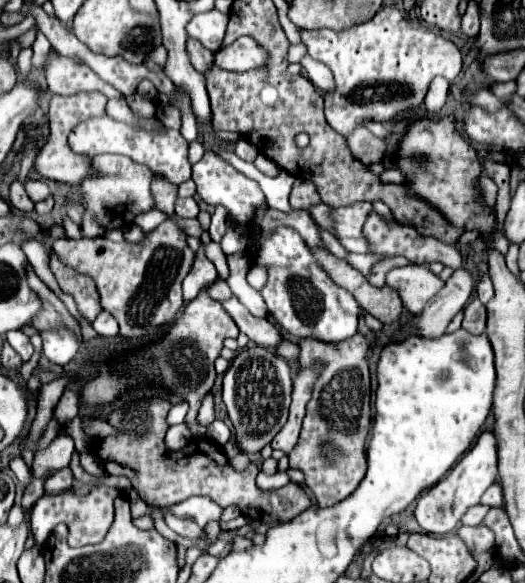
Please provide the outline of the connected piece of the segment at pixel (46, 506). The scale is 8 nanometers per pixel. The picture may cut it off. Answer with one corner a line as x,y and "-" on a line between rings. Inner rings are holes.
98,486
98,490
94,490
94,494
90,494
90,498
74,498
74,494
70,494
70,490
58,494
58,496
48,496
44,494
32,508
30,512
30,524
32,524
32,532
36,538
36,544
44,544
44,540
50,536
50,532
54,530
56,524
64,522
64,524
72,524
70,526
70,534
68,540
74,548
78,546
86,546
86,544
96,544
100,542
112,520
114,520
114,500
120,496
118,488
110,488
110,486

